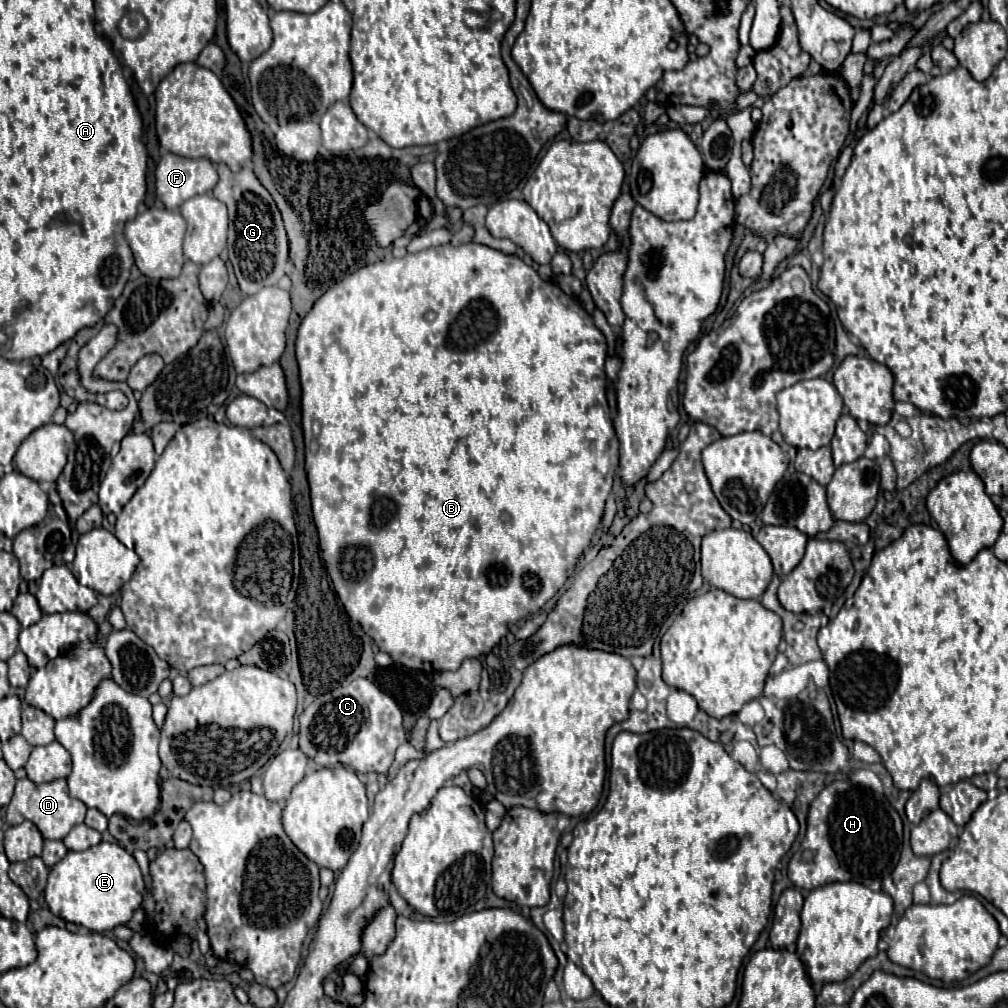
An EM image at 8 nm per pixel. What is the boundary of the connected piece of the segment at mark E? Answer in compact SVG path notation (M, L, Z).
M102 842L84 852L68 852L64 860L52 866L44 890L46 904L54 916L94 932L110 932L126 924L140 908L146 886L132 854L112 842Z

